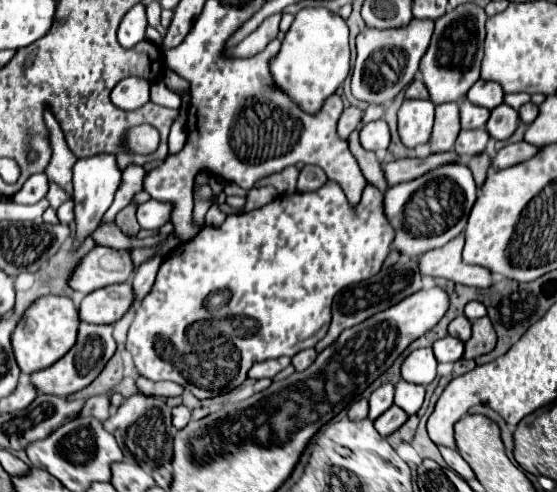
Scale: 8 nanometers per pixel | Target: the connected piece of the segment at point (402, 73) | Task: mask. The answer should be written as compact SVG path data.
M425 18L409 22L409 26L393 28L393 30L377 30L365 28L357 36L357 58L351 76L353 96L365 102L375 104L391 104L391 100L413 80L419 68L419 60L425 54L429 40L433 36L435 22Z

